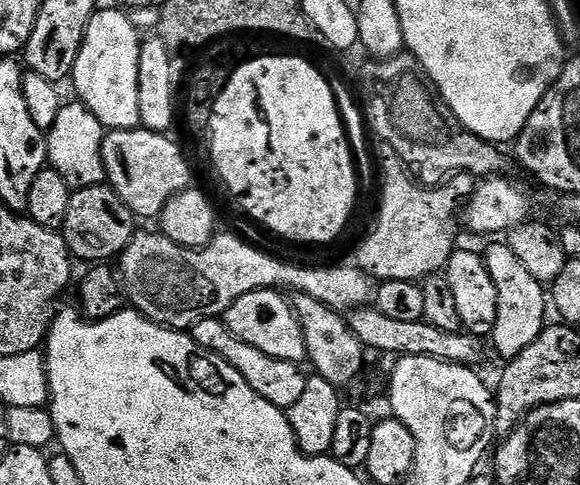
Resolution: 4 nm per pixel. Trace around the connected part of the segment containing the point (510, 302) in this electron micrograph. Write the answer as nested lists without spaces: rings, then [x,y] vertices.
[[[508,243],[493,244],[489,249],[484,249],[483,255],[499,294],[499,318],[495,322],[491,348],[502,356],[502,361],[508,362],[523,354],[523,350],[527,350],[527,346],[531,346],[531,342],[535,342],[535,338],[539,338],[539,334],[546,328],[547,292],[538,280],[527,274],[527,266],[515,258]]]

